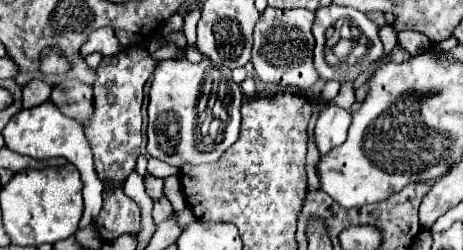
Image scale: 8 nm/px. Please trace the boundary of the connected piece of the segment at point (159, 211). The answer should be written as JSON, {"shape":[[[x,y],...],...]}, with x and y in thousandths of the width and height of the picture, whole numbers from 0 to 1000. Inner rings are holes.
{"shape":[[[359,788],[330,808],[328,864],[335,900],[361,880],[374,852],[374,828]]]}

